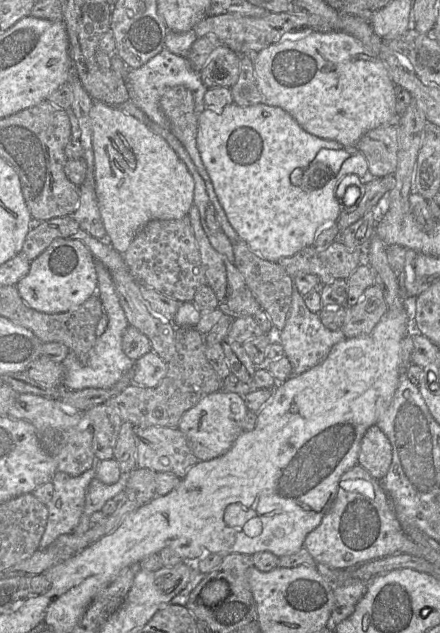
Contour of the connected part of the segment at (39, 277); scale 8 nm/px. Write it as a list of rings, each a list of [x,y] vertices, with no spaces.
[[[58,238],[31,261],[30,270],[16,285],[23,301],[32,309],[47,314],[72,310],[97,293],[95,258],[89,248],[76,238]]]

